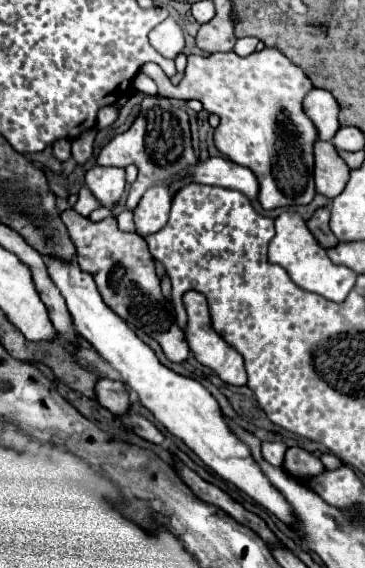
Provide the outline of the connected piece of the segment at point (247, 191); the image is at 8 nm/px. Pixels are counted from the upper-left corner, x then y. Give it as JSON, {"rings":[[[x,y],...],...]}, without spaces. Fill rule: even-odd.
{"rings":[[[221,156],[209,158],[207,162],[191,168],[189,172],[193,182],[231,188],[231,190],[243,192],[249,200],[257,200],[259,196],[259,184],[255,174],[249,168],[239,166],[227,158],[221,158]]]}

